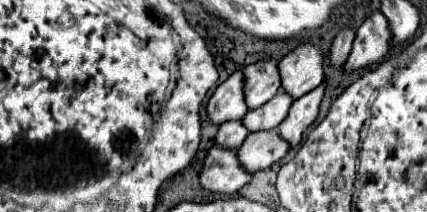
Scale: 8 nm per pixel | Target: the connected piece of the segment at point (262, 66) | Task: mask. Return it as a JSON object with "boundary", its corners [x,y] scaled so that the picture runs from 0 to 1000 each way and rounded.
{"boundary":[[[607,288],[569,325],[574,373],[574,486],[583,514],[621,495],[658,410],[649,288]]]}

